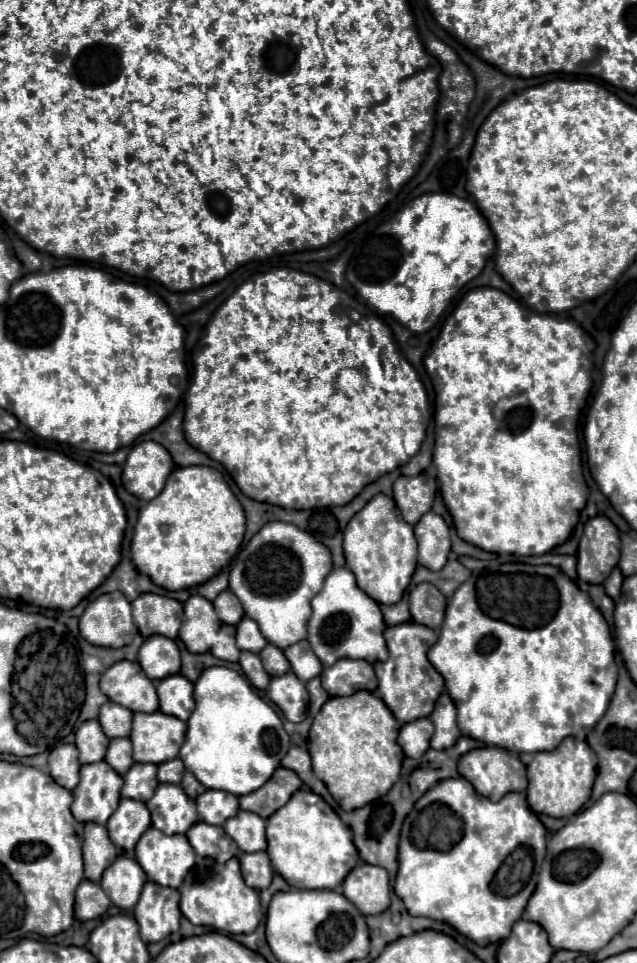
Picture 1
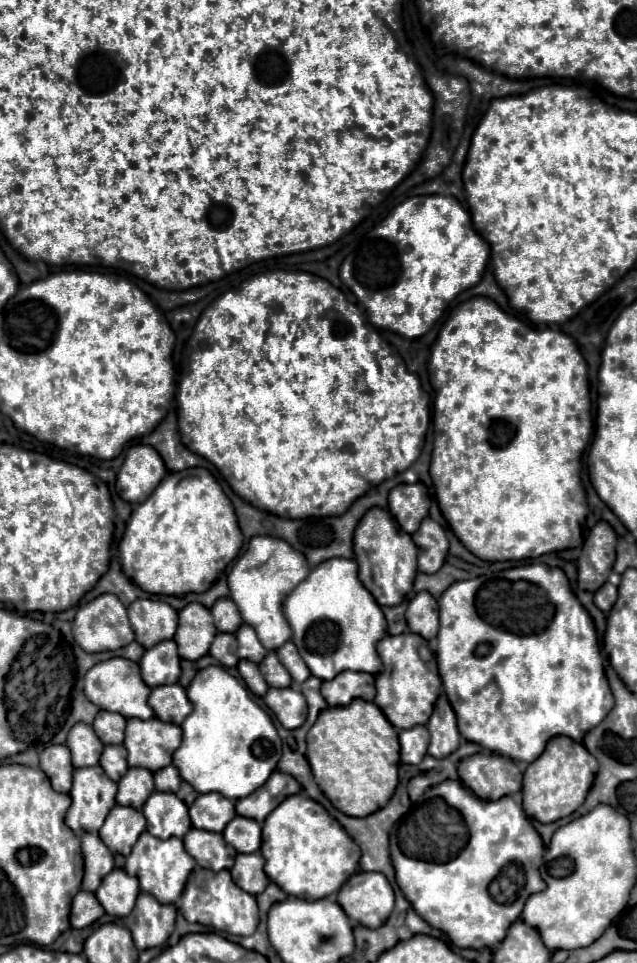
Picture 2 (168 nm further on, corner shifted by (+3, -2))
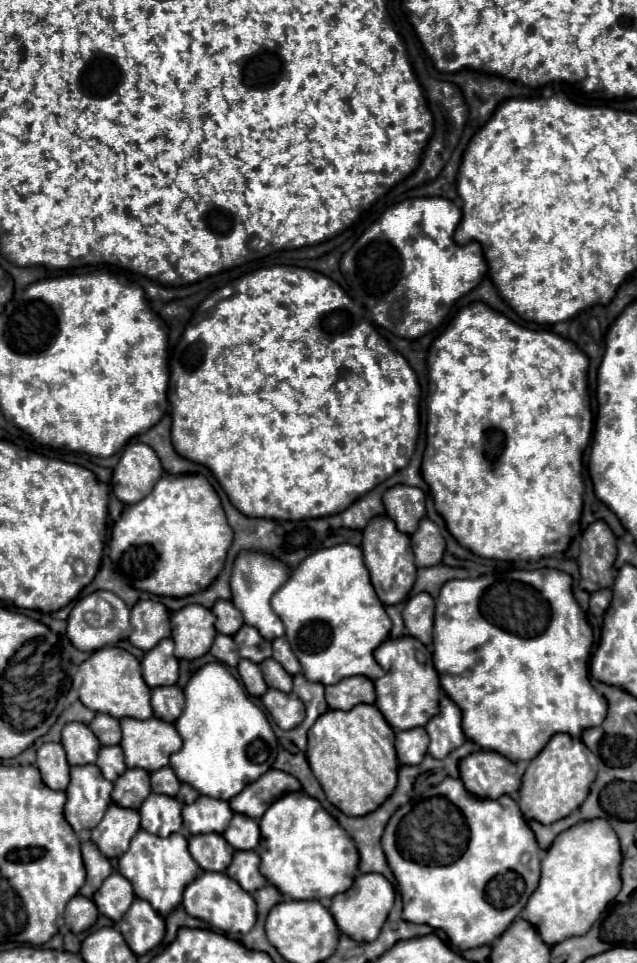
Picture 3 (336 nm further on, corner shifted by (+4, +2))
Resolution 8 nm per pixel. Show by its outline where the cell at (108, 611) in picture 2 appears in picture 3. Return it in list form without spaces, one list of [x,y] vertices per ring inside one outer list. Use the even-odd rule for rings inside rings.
[[[94,591],[92,595],[80,599],[68,617],[68,639],[80,651],[96,651],[106,645],[116,645],[122,639],[128,639],[132,633],[130,627],[130,609],[126,603],[112,591]]]

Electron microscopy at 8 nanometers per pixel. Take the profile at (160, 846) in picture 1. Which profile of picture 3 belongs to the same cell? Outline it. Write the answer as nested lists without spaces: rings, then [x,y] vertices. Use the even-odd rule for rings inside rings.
[[[140,829],[130,841],[130,849],[118,859],[118,873],[132,883],[134,895],[150,901],[150,905],[154,905],[162,917],[168,917],[182,903],[182,893],[186,885],[198,877],[200,867],[188,853],[188,841],[182,833],[172,833],[164,839]]]

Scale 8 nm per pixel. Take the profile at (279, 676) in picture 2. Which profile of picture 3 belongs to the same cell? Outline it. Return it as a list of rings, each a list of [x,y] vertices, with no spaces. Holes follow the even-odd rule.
[[[266,659],[260,663],[260,669],[264,673],[264,679],[266,679],[266,685],[270,689],[278,689],[278,691],[284,691],[284,693],[290,693],[292,691],[292,675],[288,675],[282,665],[278,665],[274,659]]]

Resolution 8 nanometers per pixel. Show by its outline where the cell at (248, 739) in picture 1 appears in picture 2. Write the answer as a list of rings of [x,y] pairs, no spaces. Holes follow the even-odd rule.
[[[219,665],[201,669],[187,687],[187,697],[195,707],[181,723],[183,741],[181,747],[173,753],[173,765],[179,769],[181,779],[191,783],[199,793],[215,791],[233,801],[251,795],[275,771],[281,757],[281,739],[277,735],[273,719],[249,697],[249,691]]]

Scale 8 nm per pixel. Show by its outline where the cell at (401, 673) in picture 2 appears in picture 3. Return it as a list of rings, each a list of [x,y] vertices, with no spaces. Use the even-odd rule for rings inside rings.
[[[398,637],[398,639],[388,639],[384,641],[376,651],[374,657],[378,665],[386,671],[384,677],[376,679],[376,707],[384,715],[384,719],[390,723],[392,729],[414,729],[414,727],[424,727],[434,713],[438,713],[438,699],[440,699],[440,679],[430,663],[430,655],[426,647],[410,637]],[[422,651],[426,655],[426,661],[420,663],[416,659],[416,653]]]

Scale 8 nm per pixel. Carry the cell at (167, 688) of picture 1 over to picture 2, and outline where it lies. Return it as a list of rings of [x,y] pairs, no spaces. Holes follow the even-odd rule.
[[[179,683],[155,687],[151,691],[149,705],[153,707],[157,719],[177,725],[181,725],[183,719],[191,713],[191,701],[187,701],[187,693]]]

